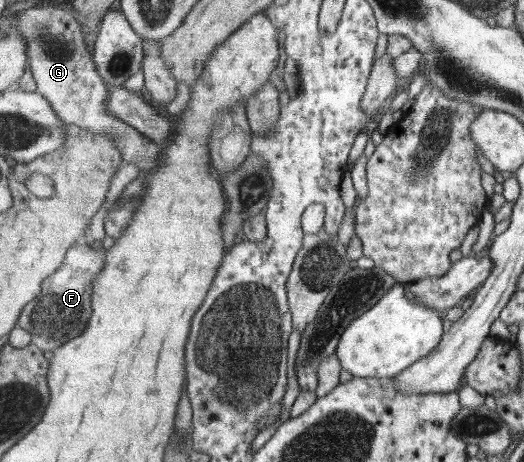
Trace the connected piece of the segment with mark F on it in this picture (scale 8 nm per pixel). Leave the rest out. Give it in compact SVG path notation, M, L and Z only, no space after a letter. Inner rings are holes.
M79 241L69 250L62 266L43 281L41 295L23 310L17 323L17 326L23 326L27 332L31 332L32 344L37 344L44 351L53 352L85 332L94 312L93 280L105 268L105 254Z

